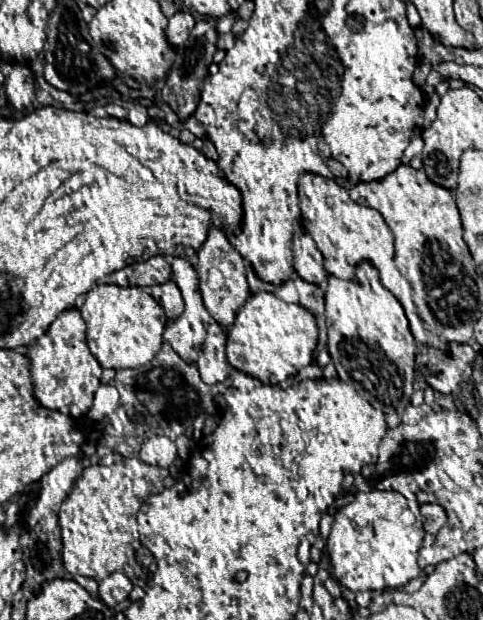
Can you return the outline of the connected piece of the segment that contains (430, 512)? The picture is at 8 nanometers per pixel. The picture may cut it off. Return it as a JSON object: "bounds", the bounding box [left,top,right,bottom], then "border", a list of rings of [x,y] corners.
{"bounds":[420,504,446,534],"border":[[[420,504],[420,514],[428,534],[438,534],[438,530],[446,526],[446,512],[438,504]]]}

